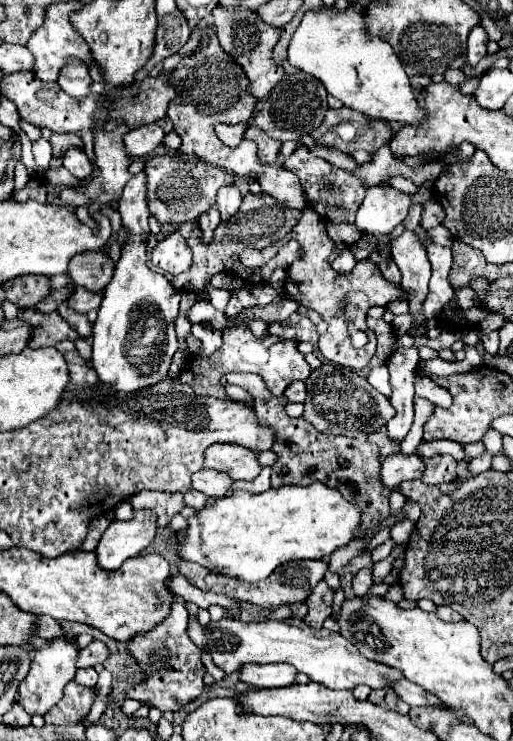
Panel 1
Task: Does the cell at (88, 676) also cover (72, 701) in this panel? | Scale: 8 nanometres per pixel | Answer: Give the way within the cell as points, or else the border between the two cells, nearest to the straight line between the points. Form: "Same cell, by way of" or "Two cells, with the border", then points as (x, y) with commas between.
Two cells, with the border (74, 679), (75, 682), (77, 684), (80, 684), (81, 686), (96, 687)

